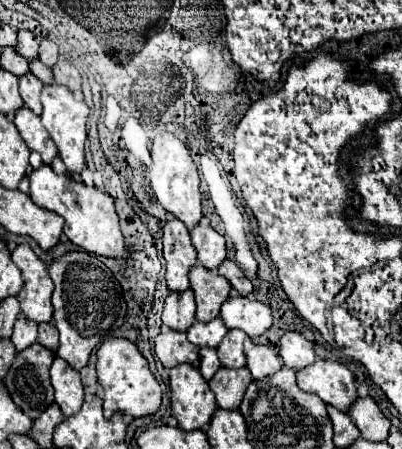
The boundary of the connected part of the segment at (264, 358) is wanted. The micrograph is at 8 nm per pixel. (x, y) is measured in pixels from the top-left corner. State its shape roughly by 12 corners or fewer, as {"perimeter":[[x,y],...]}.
{"perimeter":[[263,344],[247,352],[255,380],[281,370],[279,354]]}

